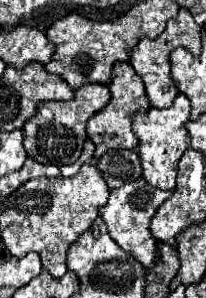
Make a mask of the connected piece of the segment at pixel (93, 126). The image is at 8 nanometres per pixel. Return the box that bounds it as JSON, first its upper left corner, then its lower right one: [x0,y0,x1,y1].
[87,62,149,158]

